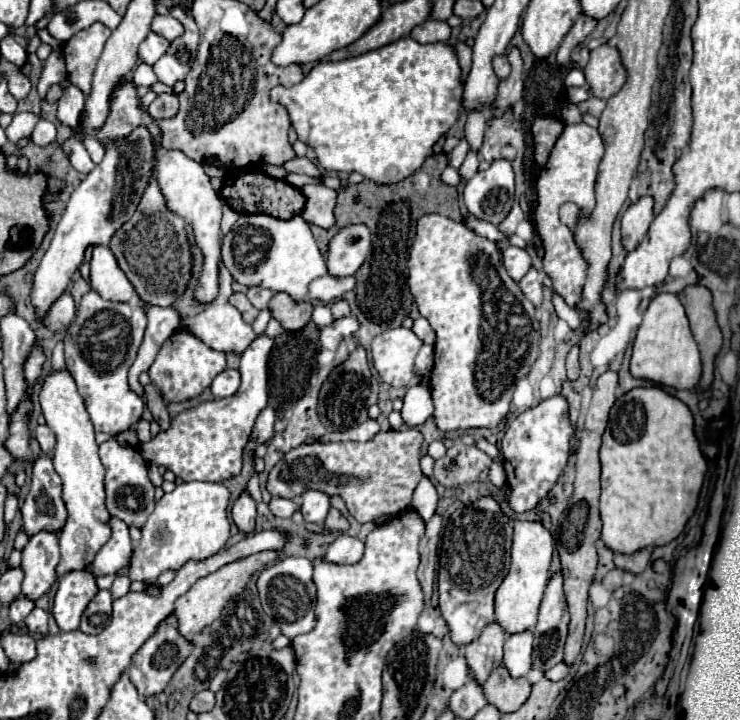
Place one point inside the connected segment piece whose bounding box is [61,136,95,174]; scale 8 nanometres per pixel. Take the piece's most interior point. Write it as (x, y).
(74, 150)

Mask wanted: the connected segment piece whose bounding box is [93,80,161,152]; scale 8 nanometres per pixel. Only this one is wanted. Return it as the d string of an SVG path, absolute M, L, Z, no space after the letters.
M123 80L123 84L119 84L119 88L115 88L115 96L111 96L111 112L109 112L103 128L99 128L99 132L93 132L93 136L101 144L119 142L119 140L125 140L137 126L145 126L151 132L155 152L159 152L161 150L159 124L141 106L135 84L131 80Z

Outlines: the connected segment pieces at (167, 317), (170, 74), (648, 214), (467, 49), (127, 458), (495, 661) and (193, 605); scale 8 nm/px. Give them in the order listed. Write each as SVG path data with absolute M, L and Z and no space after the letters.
M141 304L147 312L147 318L149 318L149 324L147 324L147 330L145 330L145 338L141 342L141 348L139 348L139 354L137 354L137 360L133 362L133 366L129 368L129 384L131 388L143 396L143 386L139 384L139 374L145 372L155 356L157 356L157 350L161 348L161 344L181 326L181 320L179 320L179 314L175 308L159 308L159 306L153 306L153 308L147 308L145 304Z
M171 8L171 14L181 20L181 24L185 26L185 34L173 40L169 50L153 64L159 82L167 86L175 86L175 82L185 80L185 76L193 66L193 60L197 56L197 46L199 46L199 28L195 20L191 16L185 16L181 8Z
M641 196L635 204L627 208L627 212L621 218L621 236L625 250L635 250L639 242L643 240L645 232L649 230L653 222L653 196Z
M457 42L455 48L457 48L457 54L459 54L459 62L461 62L461 68L463 68L463 80L465 80L469 66L471 66L471 46L467 42Z
M115 440L103 442L99 446L99 458L107 470L105 474L105 492L107 492L107 510L111 516L123 520L127 526L143 528L147 518L155 508L155 488L147 476L147 462L137 448L123 448Z
M491 622L487 624L487 628L483 628L477 640L465 646L465 658L471 668L471 676L479 684L483 684L491 670L495 670L501 664L505 638L507 632L503 632L503 628L499 628L497 622Z
M263 550L263 552L257 552L257 554L251 554L251 556L245 556L245 558L237 558L229 564L225 564L223 568L219 568L217 572L205 576L205 578L199 578L191 590L177 598L175 602L175 614L179 618L179 632L187 638L191 638L193 634L201 632L207 624L213 624L217 618L219 618L219 612L223 612L223 608L235 598L239 596L239 592L243 592L243 588L247 588L251 576L255 572L261 572L265 566L271 566L275 560L281 558L281 550Z

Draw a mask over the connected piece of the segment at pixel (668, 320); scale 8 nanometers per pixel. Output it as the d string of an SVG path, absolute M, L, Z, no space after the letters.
M661 292L651 300L633 342L631 374L635 378L645 378L659 386L673 386L679 390L691 390L697 386L701 378L701 358L689 328L685 308L677 294Z

